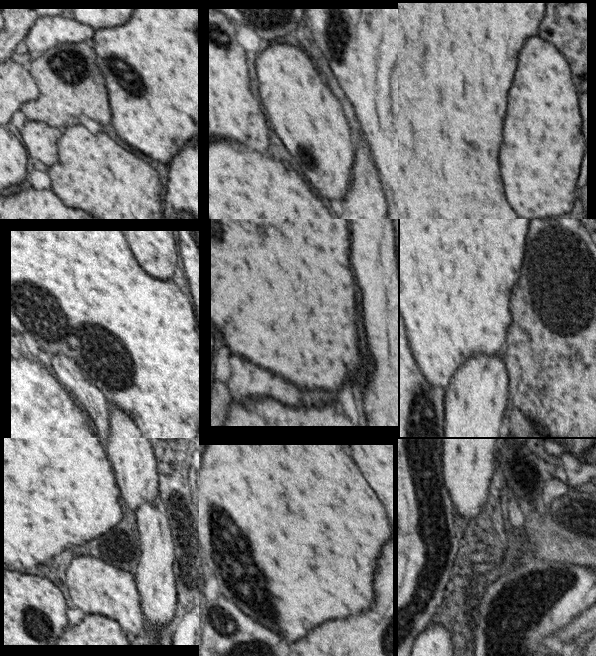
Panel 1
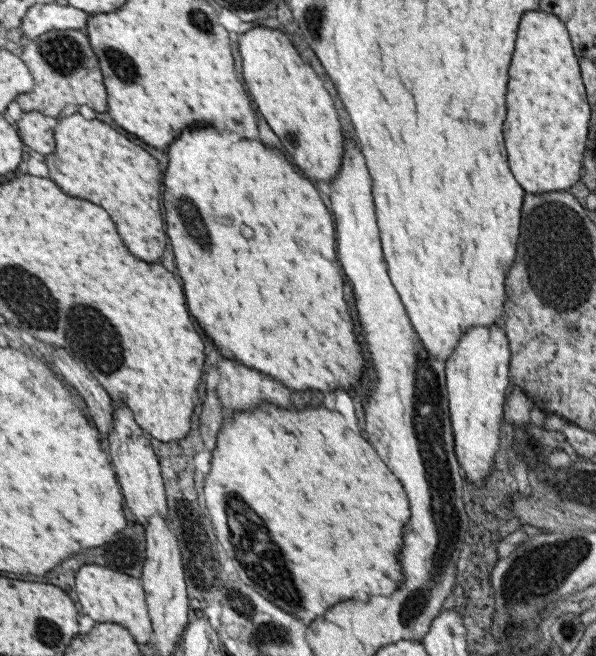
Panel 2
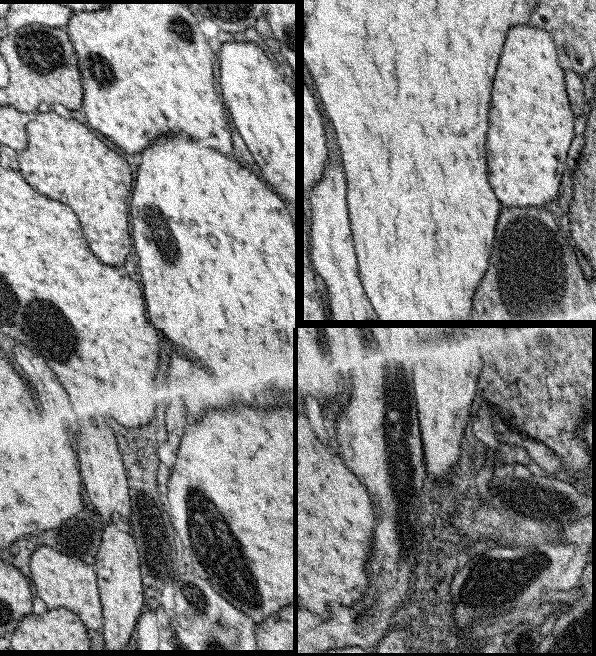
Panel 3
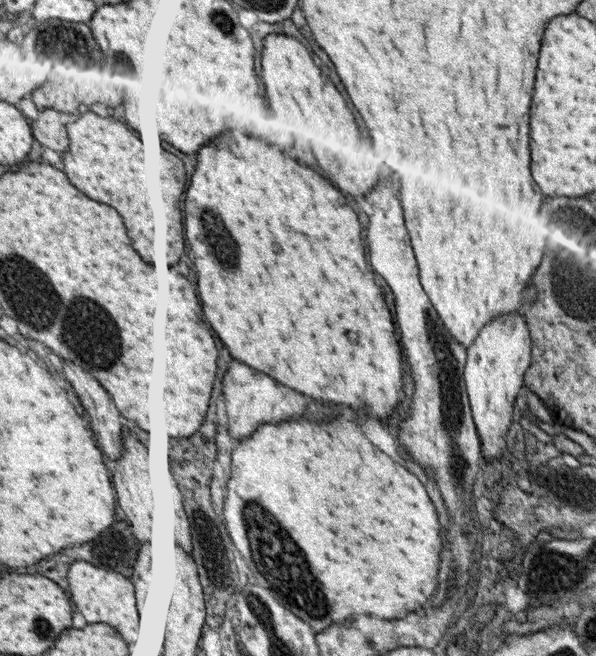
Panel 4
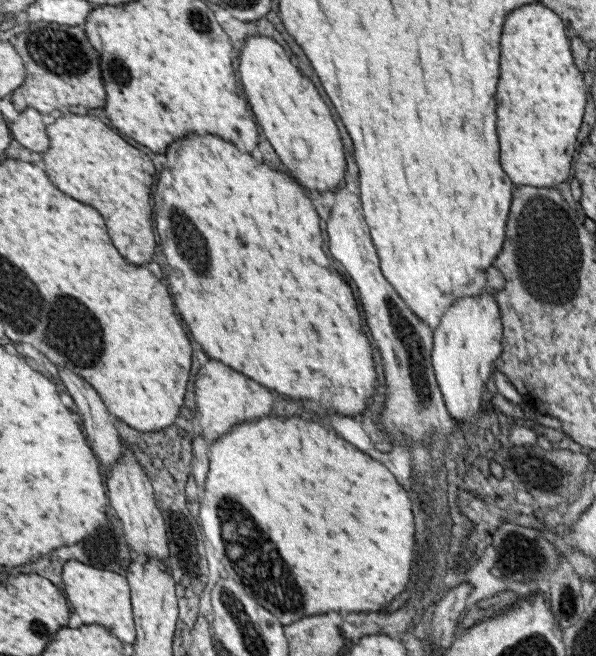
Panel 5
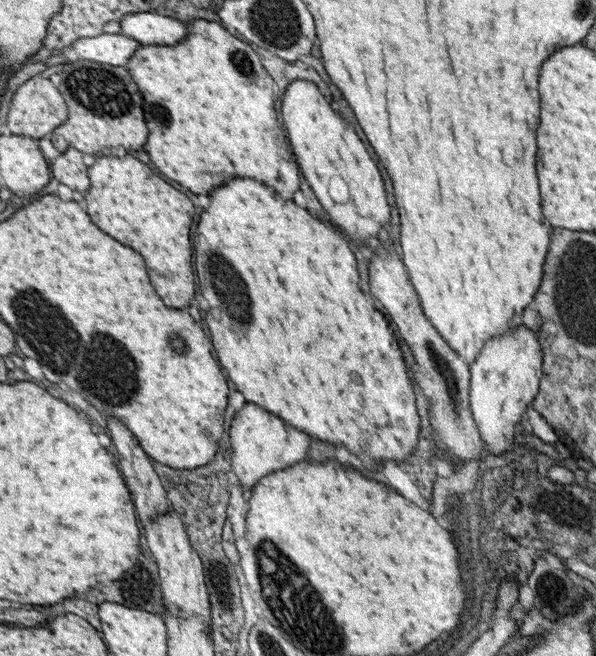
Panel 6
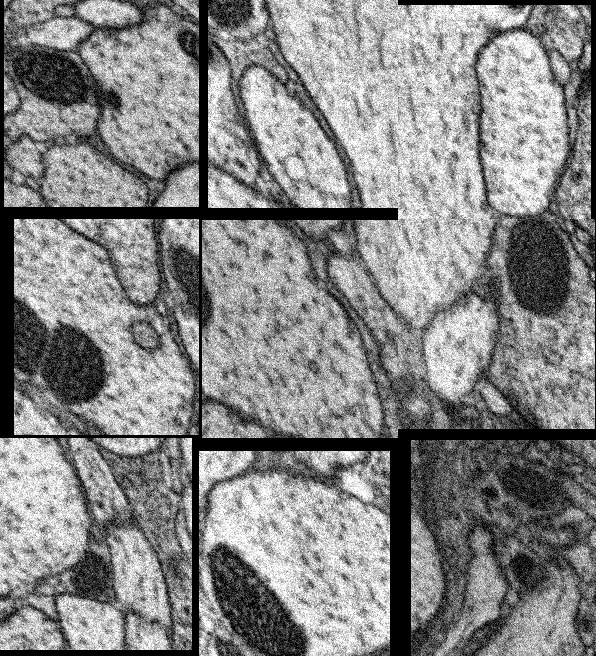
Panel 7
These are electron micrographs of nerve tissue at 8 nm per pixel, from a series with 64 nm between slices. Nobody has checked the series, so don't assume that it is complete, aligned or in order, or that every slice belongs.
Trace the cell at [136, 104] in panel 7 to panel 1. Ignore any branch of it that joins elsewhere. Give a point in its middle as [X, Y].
[172, 76]

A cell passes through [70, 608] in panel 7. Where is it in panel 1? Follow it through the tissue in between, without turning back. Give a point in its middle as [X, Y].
[97, 589]

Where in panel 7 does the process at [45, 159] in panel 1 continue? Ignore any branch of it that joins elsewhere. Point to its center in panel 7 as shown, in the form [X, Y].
[23, 156]

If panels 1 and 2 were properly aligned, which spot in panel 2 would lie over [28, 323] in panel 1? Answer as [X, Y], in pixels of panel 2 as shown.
[22, 311]

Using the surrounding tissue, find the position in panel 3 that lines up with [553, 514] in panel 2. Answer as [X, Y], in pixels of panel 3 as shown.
[516, 532]

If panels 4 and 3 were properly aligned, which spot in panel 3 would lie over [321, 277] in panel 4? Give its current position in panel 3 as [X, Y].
[253, 283]

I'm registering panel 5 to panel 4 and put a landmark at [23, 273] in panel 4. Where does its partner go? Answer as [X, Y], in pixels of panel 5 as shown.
[8, 275]

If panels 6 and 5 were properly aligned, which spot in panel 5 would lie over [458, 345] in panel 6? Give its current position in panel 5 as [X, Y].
[416, 301]

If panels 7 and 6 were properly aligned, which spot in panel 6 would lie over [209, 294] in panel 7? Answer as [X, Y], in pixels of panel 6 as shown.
[250, 300]

